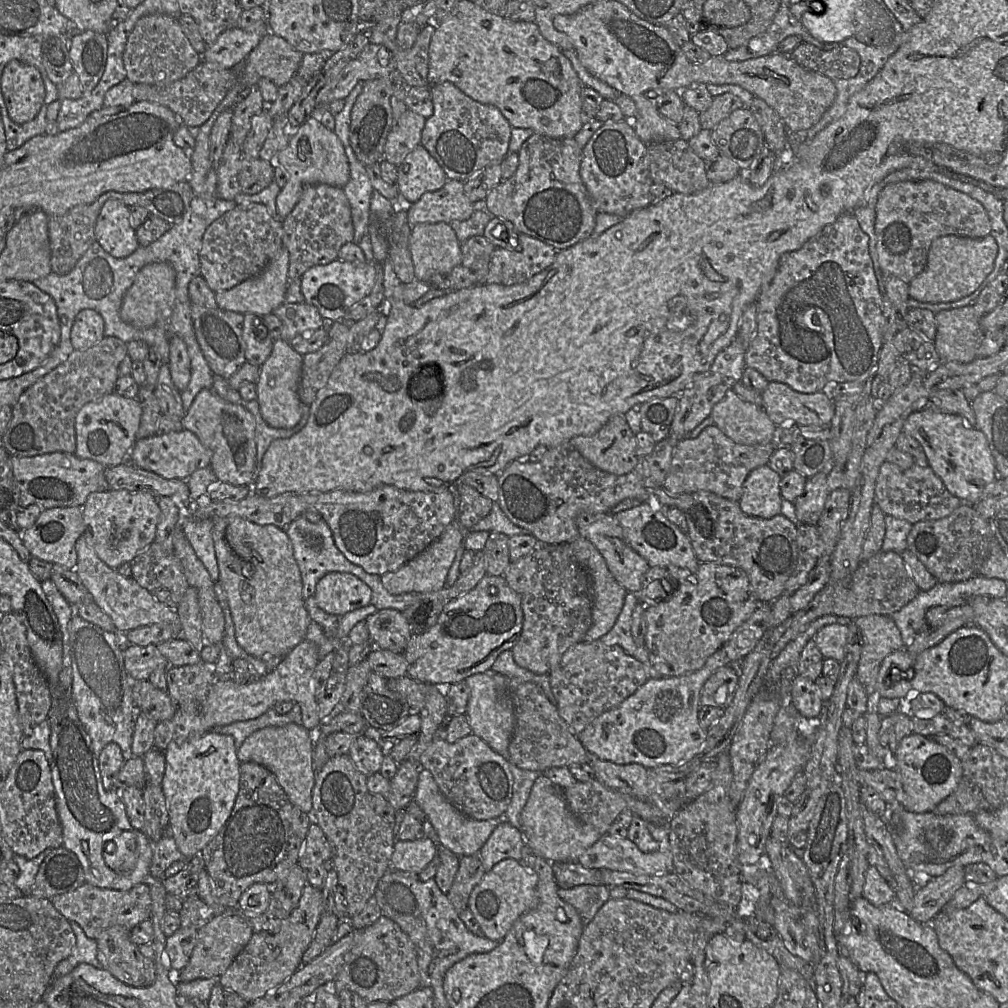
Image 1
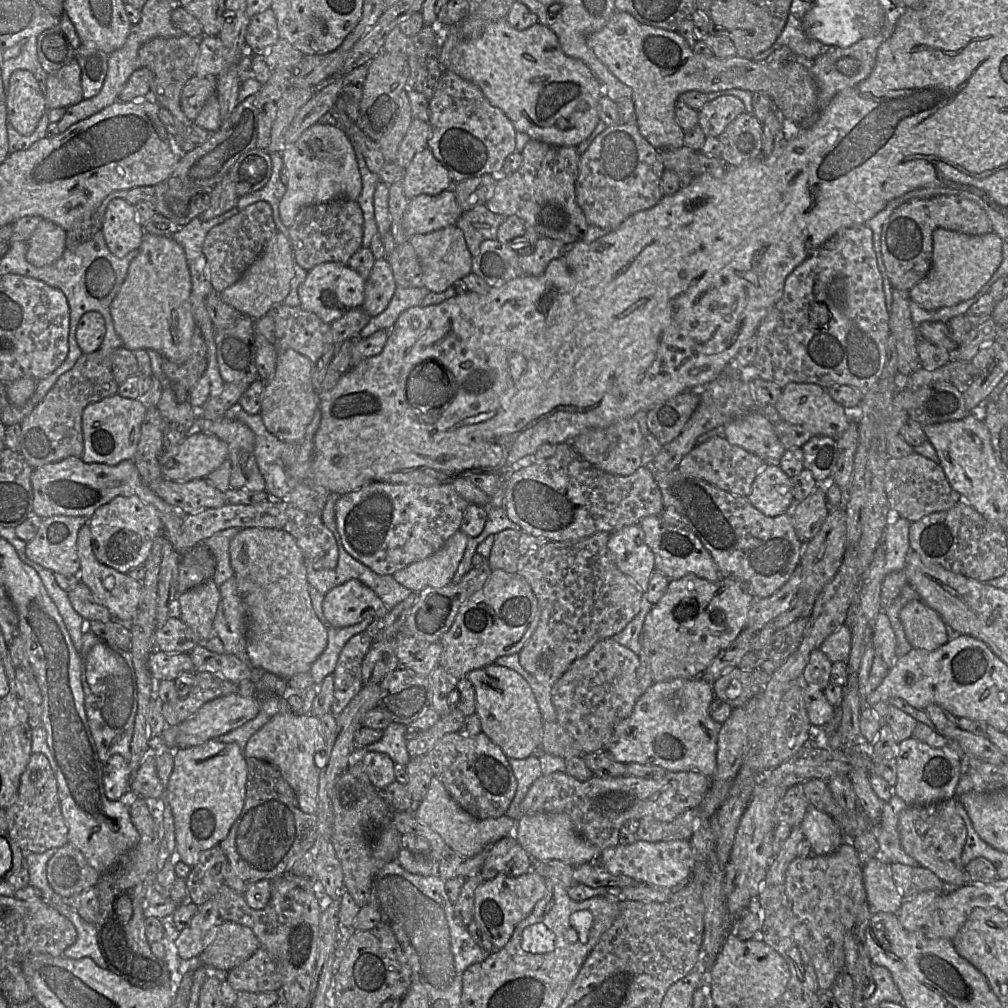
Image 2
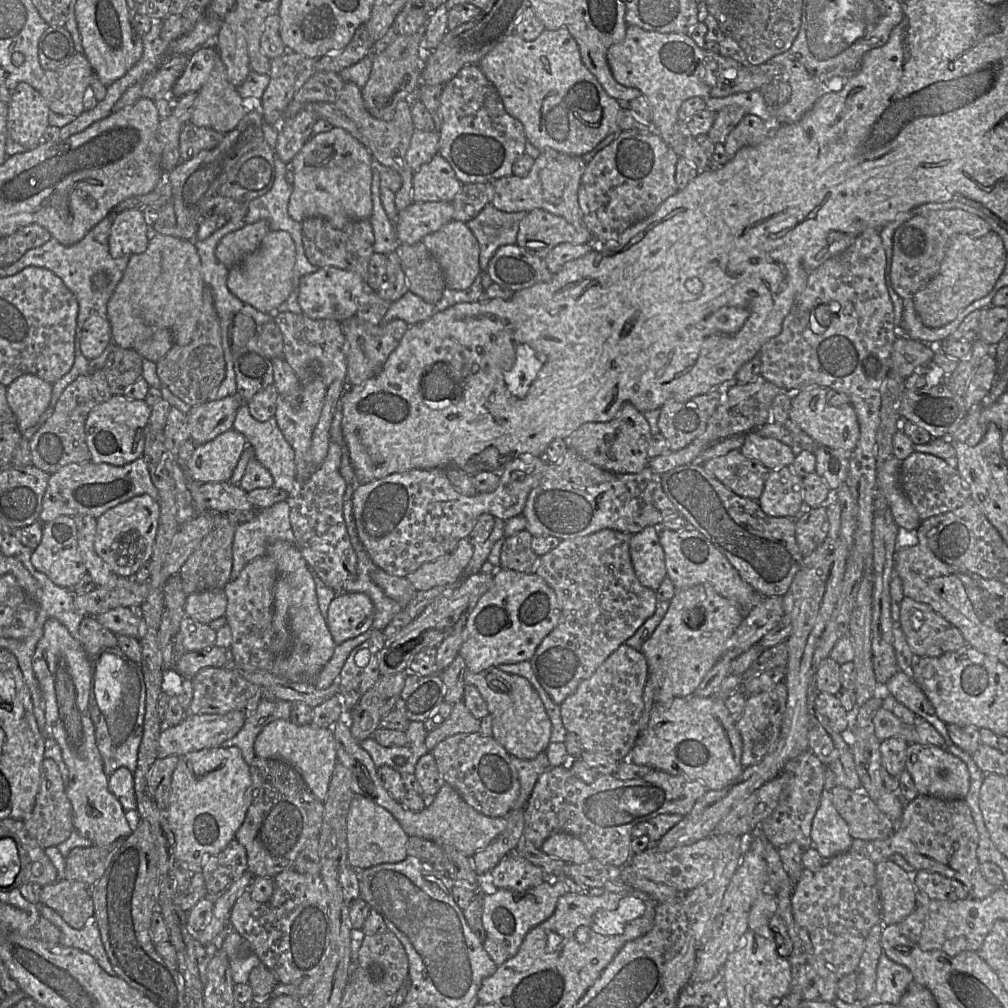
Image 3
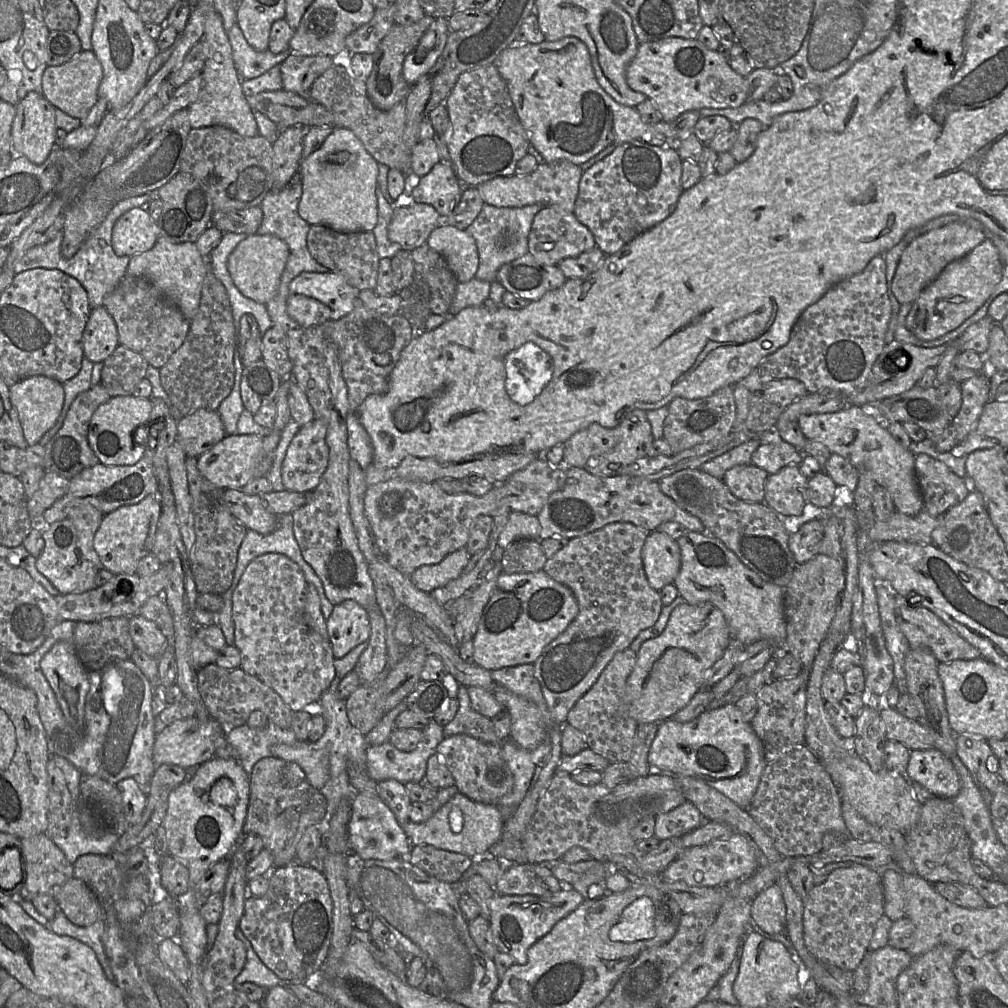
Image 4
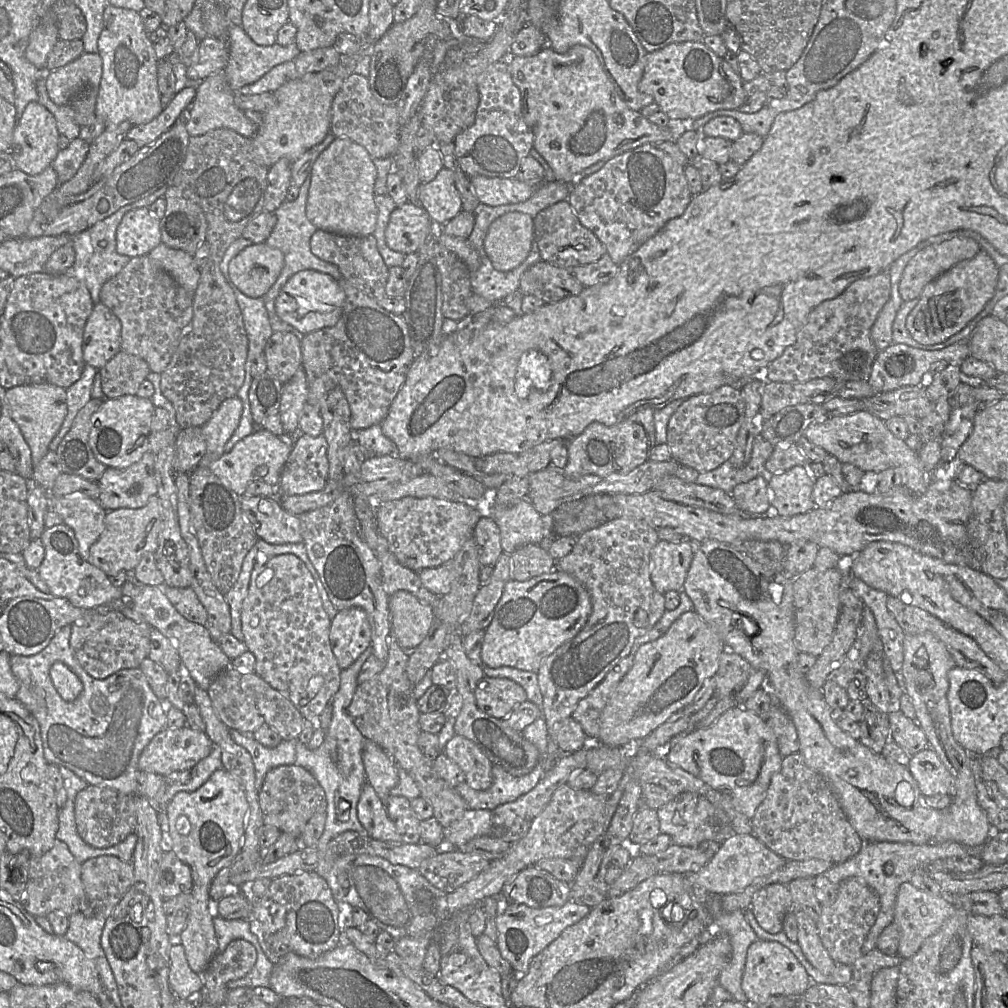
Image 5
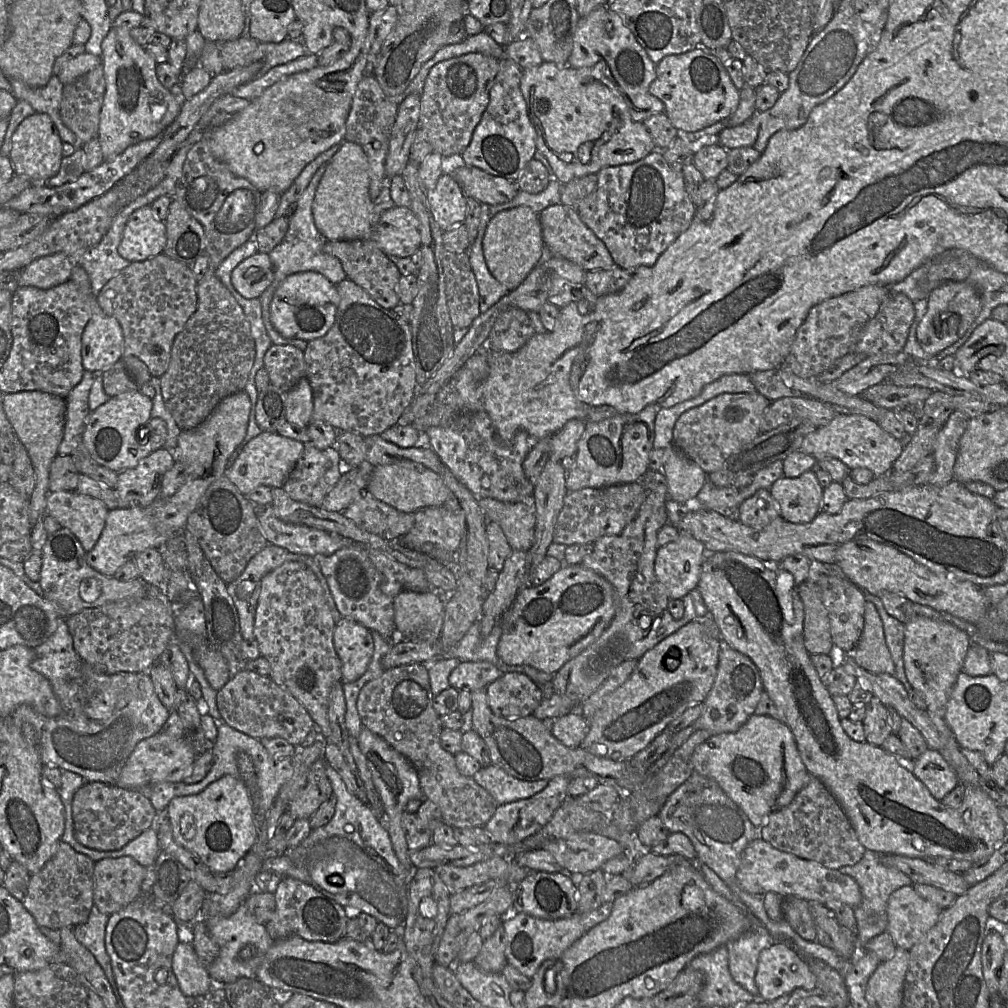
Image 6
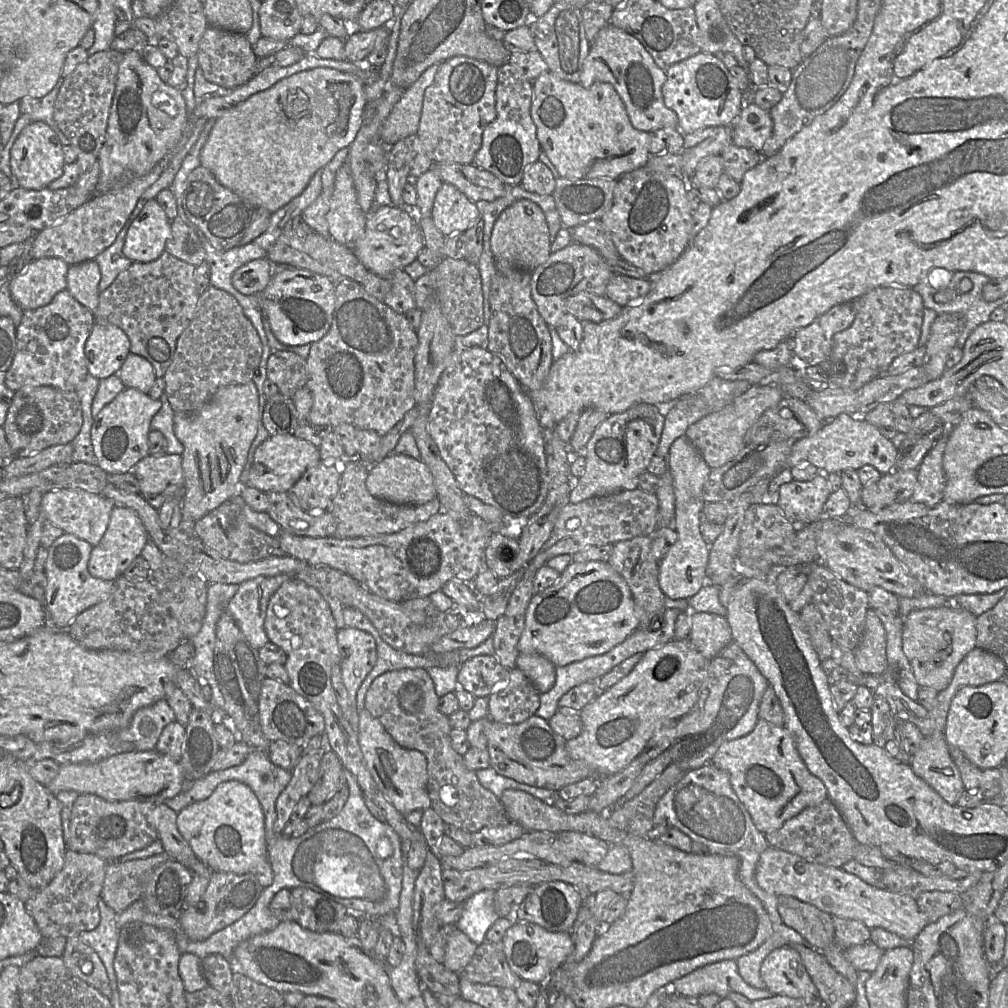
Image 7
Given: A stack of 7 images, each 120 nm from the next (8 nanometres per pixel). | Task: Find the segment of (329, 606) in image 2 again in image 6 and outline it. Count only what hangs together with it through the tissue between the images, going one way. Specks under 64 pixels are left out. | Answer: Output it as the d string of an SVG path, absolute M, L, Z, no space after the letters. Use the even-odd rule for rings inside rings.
M342 617L336 623L333 643L342 664L342 683L360 678L373 655L374 645L370 630L358 622Z

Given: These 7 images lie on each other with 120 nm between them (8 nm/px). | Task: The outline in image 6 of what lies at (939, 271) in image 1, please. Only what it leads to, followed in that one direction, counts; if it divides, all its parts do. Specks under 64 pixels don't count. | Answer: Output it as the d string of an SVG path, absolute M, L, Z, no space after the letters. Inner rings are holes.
M965 281L943 282L930 292L927 300L927 311L917 327L916 335L922 349L936 356L965 334L979 315L982 301L976 288Z

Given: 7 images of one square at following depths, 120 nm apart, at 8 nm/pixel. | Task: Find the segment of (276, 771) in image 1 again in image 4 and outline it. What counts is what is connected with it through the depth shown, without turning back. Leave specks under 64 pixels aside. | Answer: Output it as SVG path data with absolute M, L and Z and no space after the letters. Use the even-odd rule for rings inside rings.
M298 741L294 745L276 744L271 747L271 756L298 764L309 783L320 791L330 777L329 753L325 749L314 749L309 741Z

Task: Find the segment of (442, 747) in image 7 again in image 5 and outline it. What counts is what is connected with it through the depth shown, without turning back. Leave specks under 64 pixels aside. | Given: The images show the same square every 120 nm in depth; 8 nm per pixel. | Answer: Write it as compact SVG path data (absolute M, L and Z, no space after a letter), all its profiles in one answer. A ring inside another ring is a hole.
M391 625L385 666L370 680L358 684L348 707L348 713L363 737L380 746L398 767L403 768L412 777L420 790L420 796L432 805L433 816L443 827L448 827L460 819L470 807L456 787L451 786L435 773L433 760L425 756L418 747L421 733L420 712L417 699L413 695L414 685L406 673L408 657L409 653L399 646Z

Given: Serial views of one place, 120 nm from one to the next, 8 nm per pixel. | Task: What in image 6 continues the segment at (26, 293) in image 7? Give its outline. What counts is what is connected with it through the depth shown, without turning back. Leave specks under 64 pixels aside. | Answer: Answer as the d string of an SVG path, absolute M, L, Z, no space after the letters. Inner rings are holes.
M64 253L43 256L17 273L17 284L49 289L70 280L74 266Z

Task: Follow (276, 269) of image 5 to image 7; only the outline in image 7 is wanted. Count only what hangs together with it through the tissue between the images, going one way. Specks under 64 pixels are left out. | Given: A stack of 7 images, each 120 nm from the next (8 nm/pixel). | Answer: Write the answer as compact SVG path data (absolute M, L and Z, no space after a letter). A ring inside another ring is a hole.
M266 258L252 260L232 274L233 287L244 295L258 294L271 279L271 262Z

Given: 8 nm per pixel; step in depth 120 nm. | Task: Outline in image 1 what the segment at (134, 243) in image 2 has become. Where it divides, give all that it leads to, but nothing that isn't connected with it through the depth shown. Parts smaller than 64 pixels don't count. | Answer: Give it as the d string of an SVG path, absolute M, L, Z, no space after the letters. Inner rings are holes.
M116 199L104 203L95 225L95 240L115 258L126 258L138 248L127 205Z

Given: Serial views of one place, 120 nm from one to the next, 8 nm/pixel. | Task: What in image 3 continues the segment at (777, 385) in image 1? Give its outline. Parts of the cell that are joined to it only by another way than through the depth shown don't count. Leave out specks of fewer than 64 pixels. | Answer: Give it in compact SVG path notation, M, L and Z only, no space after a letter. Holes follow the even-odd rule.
M812 385L792 394L789 419L810 436L817 445L838 450L848 459L855 449L860 435L857 415L851 404L829 405L826 391L828 388Z

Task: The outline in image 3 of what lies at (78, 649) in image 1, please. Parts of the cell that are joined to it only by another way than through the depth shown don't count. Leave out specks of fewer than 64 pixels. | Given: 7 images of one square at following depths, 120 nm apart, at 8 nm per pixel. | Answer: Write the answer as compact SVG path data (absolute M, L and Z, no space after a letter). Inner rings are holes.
M119 647L104 650L92 659L89 711L103 769L108 777L119 767L126 767L132 773L136 769L144 730L145 699L146 688L141 666L129 659Z

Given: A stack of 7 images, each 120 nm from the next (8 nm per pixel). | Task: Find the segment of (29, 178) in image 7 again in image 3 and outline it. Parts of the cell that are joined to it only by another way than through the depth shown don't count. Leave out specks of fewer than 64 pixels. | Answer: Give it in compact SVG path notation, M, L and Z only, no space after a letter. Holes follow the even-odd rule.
M25 82L19 83L8 103L8 135L28 150L36 148L49 126L50 112L39 91Z

